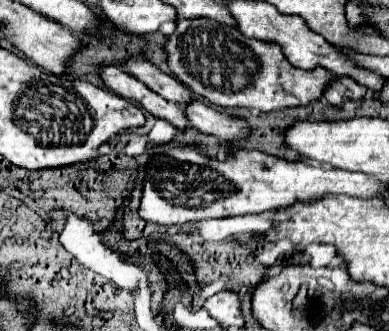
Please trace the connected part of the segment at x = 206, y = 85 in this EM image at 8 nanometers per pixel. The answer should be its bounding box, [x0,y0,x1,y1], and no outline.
[163,18,333,112]

